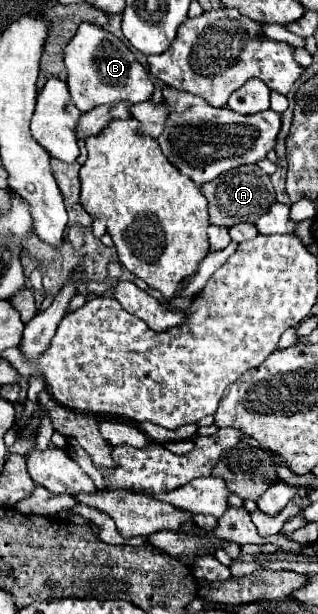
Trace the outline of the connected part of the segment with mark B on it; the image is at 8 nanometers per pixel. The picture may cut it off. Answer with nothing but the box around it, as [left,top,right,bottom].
[64,23,154,113]

